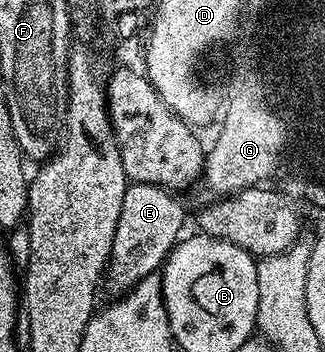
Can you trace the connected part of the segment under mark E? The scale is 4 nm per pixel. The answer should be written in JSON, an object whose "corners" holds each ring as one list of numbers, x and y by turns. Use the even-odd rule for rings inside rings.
{"corners":[[132,183,128,187,103,280,104,289,115,294,111,296,125,294,145,276,156,273,175,249,185,222,185,208,178,198,161,186]]}

